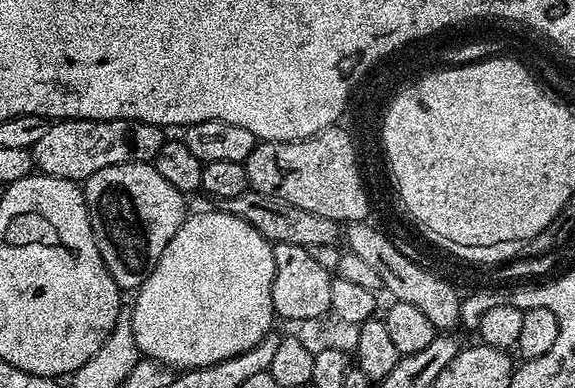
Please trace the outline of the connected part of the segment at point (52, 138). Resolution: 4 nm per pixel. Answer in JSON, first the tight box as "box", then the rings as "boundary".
{"box":[33,119,168,183],"boundary":[[[58,119],[47,124],[40,143],[33,147],[37,172],[56,179],[85,183],[104,167],[129,161],[153,162],[168,137],[163,126],[143,121],[93,121],[92,119]]]}

